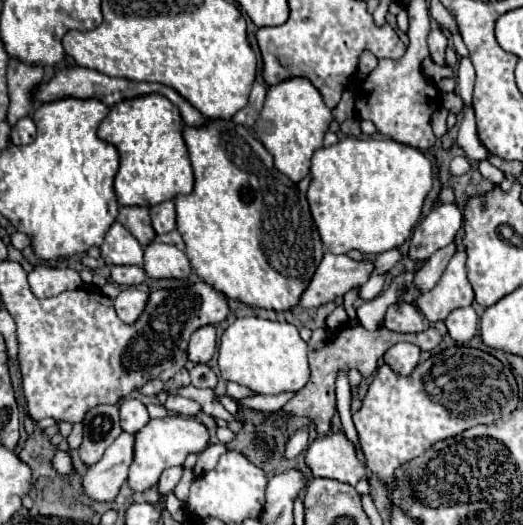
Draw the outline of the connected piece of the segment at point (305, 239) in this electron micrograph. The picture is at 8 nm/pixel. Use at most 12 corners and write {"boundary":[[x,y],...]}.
{"boundary":[[232,119],[184,127],[192,271],[292,311],[324,257],[306,193]]}

